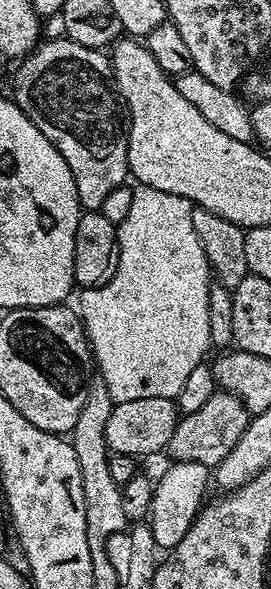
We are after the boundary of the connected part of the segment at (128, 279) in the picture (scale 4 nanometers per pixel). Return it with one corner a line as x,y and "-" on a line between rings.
142,185
133,190
133,205
129,205
129,217
125,217
123,223
118,224
119,232
119,268
117,273
105,285
100,287
85,287
78,293
79,304
77,310
79,318
83,321
83,328
87,331
87,341
91,345
94,364
97,373
103,378
105,385
111,394
112,404
125,401
137,401
137,397
165,397
175,399
181,393
185,380
193,369
197,369
199,363
208,357
207,349
212,346
209,333
209,291
213,274
207,264
205,249
199,240
197,230
193,229
193,204
185,197
177,197
173,193
161,193
161,189
153,189

